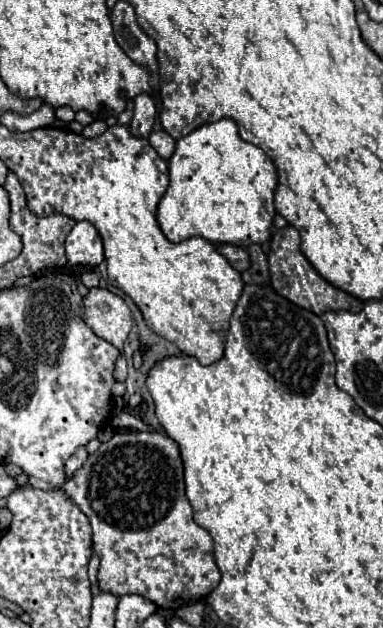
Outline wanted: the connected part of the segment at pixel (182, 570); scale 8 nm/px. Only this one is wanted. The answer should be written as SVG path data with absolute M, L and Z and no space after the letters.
M123 431L89 455L85 465L59 487L89 519L93 527L93 551L101 559L97 583L101 591L117 597L139 593L161 609L179 609L207 597L219 585L219 569L213 559L211 535L193 521L191 505L185 497L183 461L179 445L165 433Z

